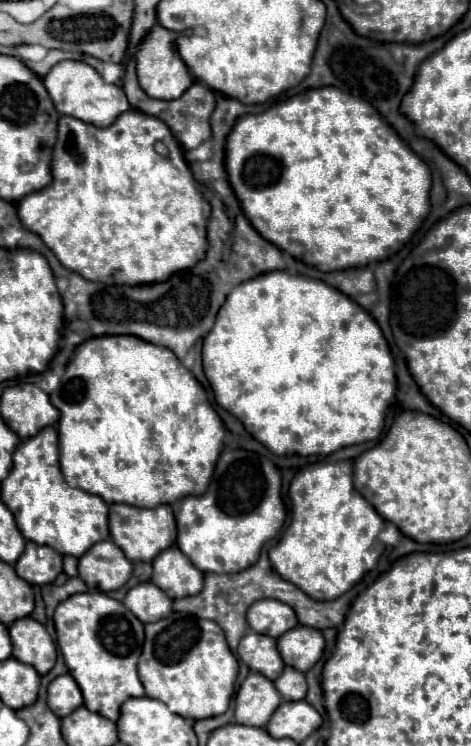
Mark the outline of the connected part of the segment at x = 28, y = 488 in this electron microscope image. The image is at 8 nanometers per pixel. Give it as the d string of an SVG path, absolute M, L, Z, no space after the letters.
M45 427L35 437L21 441L13 453L13 469L1 485L1 501L15 515L17 527L27 541L37 545L49 545L61 555L81 557L97 541L107 541L109 525L107 503L83 489L69 487L59 467L57 429Z

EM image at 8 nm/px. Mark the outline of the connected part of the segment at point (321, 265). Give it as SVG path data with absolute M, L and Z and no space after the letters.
M319 87L309 89L305 93L299 93L297 97L291 97L287 101L281 101L267 111L259 115L245 115L237 119L233 131L227 137L227 157L225 167L229 173L229 183L247 215L251 225L259 231L259 235L271 243L275 243L281 251L293 255L295 259L317 267L319 271L339 271L339 269L351 269L351 267L367 267L373 261L383 261L397 253L411 235L419 229L421 221L429 213L429 189L431 189L431 173L427 163L397 135L397 131L369 105L367 101L361 101L359 97L353 97L349 93L343 93L341 89L333 87Z

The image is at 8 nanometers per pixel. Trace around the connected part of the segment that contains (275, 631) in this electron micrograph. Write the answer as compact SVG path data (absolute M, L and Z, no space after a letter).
M265 599L265 601L253 603L247 611L247 621L257 633L263 633L275 639L299 625L293 609L279 599Z

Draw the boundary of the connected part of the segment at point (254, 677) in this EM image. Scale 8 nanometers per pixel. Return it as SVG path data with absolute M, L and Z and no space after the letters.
M251 671L235 697L235 721L241 725L265 727L277 705L281 705L281 695L273 681Z

